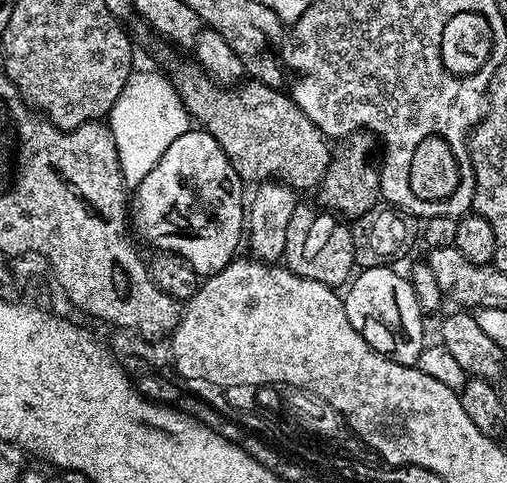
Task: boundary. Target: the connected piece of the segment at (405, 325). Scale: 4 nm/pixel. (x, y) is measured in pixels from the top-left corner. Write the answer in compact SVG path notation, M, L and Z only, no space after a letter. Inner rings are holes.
M393 265L359 269L345 291L344 301L352 328L356 328L356 332L360 332L364 340L368 340L372 349L388 360L396 360L396 364L413 366L424 345L424 315L416 300L416 292L412 292L409 277L402 275L401 278L394 269Z

